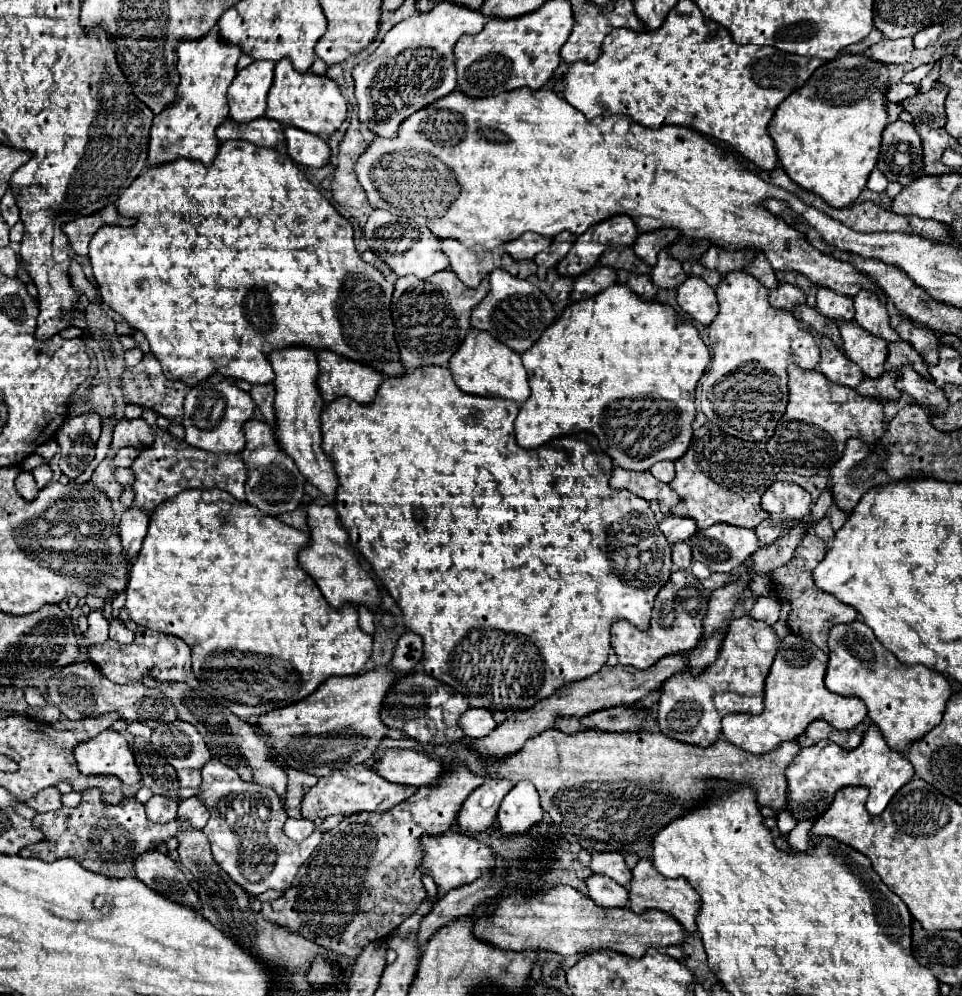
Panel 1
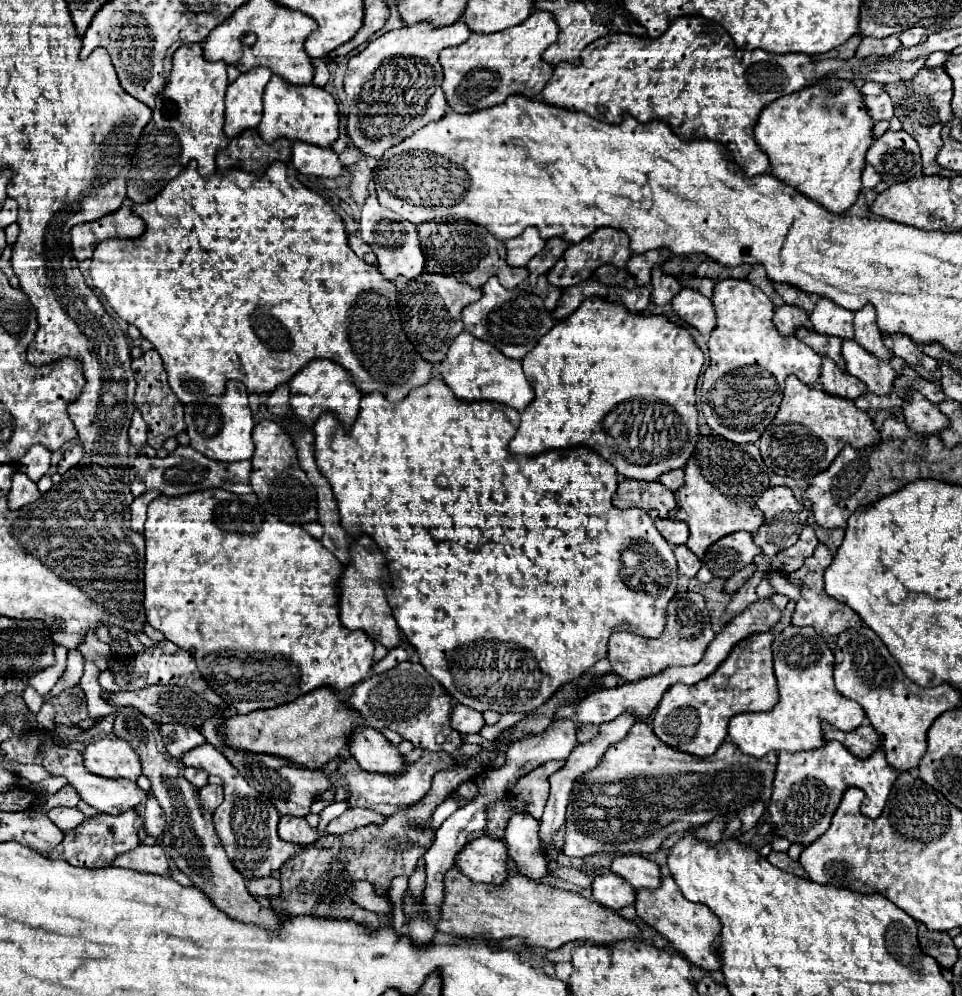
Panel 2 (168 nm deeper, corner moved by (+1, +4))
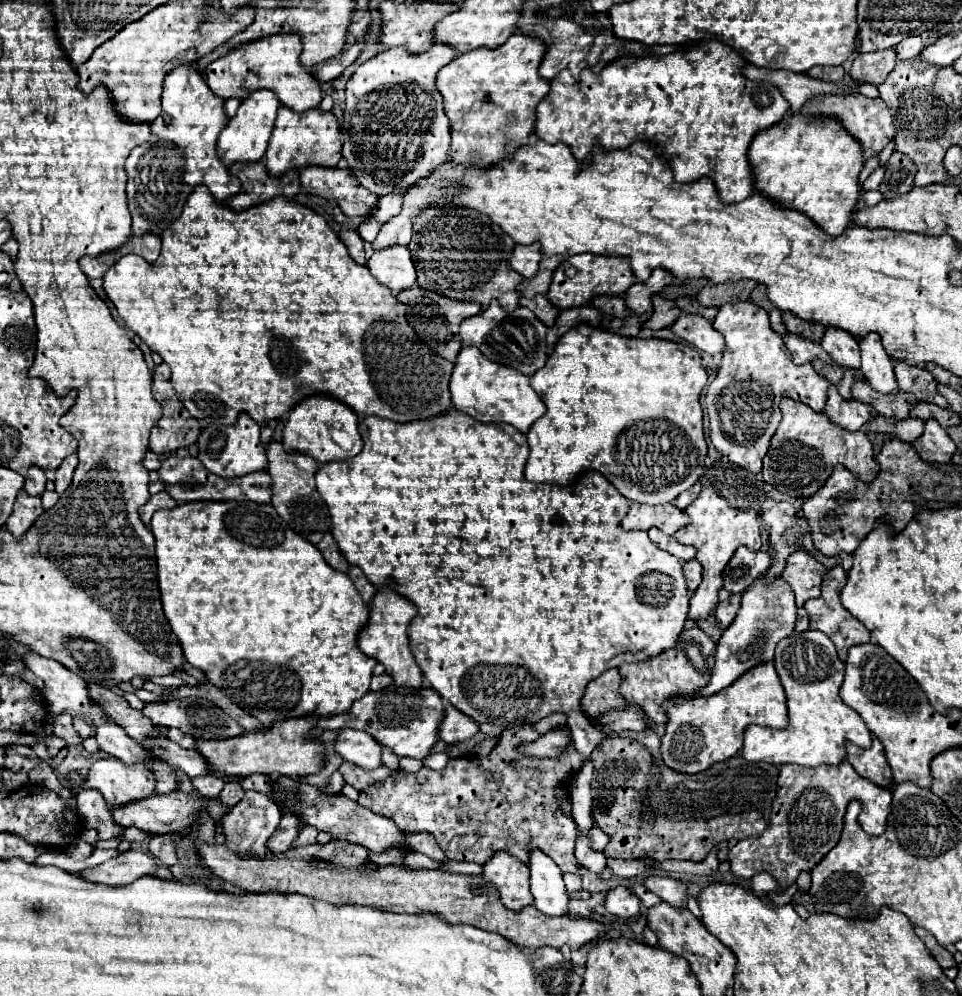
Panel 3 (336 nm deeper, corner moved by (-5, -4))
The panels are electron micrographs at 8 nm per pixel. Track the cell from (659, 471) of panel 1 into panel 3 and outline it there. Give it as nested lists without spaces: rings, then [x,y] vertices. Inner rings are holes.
[[[696,483],[696,485],[692,485],[688,491],[684,491],[684,493],[678,495],[676,501],[674,501],[674,505],[676,505],[678,509],[686,509],[686,507],[698,497],[698,493],[700,493],[700,485]]]

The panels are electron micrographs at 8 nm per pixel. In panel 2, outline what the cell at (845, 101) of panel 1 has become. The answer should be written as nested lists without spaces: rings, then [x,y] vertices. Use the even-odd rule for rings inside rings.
[[[826,79],[824,83],[810,85],[798,93],[784,95],[770,103],[758,117],[754,139],[770,159],[770,171],[782,183],[794,187],[808,199],[820,203],[830,213],[844,213],[852,207],[860,193],[860,175],[866,165],[866,151],[872,145],[872,117],[864,107],[862,93],[850,81]]]

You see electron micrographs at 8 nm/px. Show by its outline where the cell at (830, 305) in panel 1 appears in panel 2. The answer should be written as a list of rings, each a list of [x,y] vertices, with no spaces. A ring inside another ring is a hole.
[[[820,299],[816,303],[816,309],[810,315],[810,321],[812,321],[816,333],[848,339],[854,333],[852,317],[854,317],[852,311],[844,311],[836,303],[832,303],[828,299]]]

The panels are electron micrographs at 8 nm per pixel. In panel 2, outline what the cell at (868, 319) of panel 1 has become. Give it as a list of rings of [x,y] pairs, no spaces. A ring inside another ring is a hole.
[[[866,305],[854,315],[854,341],[874,357],[888,361],[892,353],[882,343],[882,333],[876,325],[876,311],[872,305]]]

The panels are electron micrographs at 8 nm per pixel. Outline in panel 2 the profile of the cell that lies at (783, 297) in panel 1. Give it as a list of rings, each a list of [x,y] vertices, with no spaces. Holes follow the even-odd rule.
[[[782,305],[780,309],[774,311],[774,325],[782,335],[794,335],[796,329],[800,327],[806,327],[808,331],[812,331],[812,323],[806,317],[806,313],[790,305]]]

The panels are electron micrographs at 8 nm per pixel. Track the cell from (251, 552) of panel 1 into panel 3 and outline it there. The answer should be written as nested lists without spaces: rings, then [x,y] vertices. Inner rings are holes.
[[[192,501],[184,505],[176,505],[174,509],[160,509],[154,513],[150,529],[156,537],[156,561],[158,561],[158,587],[162,593],[162,609],[164,615],[180,641],[182,653],[190,665],[204,671],[204,675],[224,691],[234,703],[238,703],[246,713],[260,719],[264,725],[274,721],[284,721],[302,715],[336,715],[350,709],[350,705],[368,693],[372,671],[376,665],[374,657],[364,655],[358,649],[356,635],[368,621],[368,605],[362,601],[360,593],[356,591],[352,579],[330,567],[322,553],[304,537],[294,531],[274,531],[272,529],[272,507],[250,503],[250,501]]]

